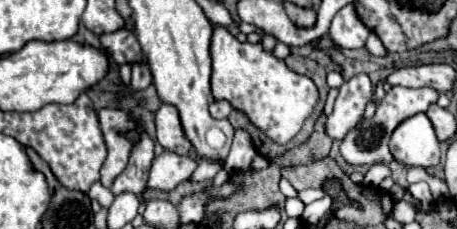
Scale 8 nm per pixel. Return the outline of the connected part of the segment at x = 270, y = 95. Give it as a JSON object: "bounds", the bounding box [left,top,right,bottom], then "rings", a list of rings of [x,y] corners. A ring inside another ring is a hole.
{"bounds":[211,27,317,145],"rings":[[[215,27],[213,39],[211,39],[211,59],[213,59],[213,73],[211,73],[211,93],[217,101],[229,101],[235,111],[241,111],[249,117],[251,125],[263,131],[273,143],[285,145],[289,139],[293,139],[303,121],[311,115],[315,103],[317,103],[317,89],[313,81],[305,75],[297,75],[291,71],[283,59],[277,59],[271,51],[265,51],[261,43],[239,43],[227,29]]]}

